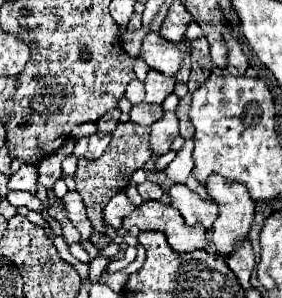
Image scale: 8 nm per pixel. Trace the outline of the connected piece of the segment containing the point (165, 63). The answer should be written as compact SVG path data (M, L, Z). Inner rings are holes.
M149 33L143 39L141 53L145 57L145 63L151 69L169 73L169 75L177 75L177 71L181 69L181 65L185 61L187 45L185 45L185 41L171 43L171 41L165 41L165 37L161 37L159 33Z

